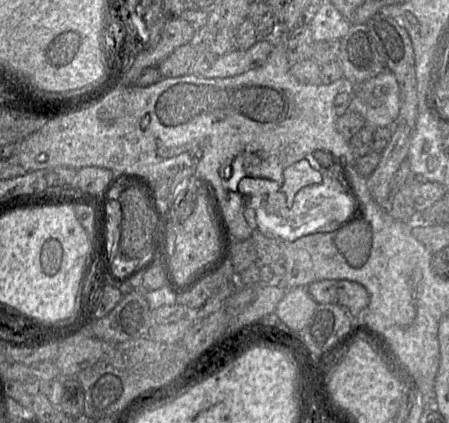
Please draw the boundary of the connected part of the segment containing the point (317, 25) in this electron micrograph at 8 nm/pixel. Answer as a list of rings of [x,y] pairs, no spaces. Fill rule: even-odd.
[[[328,1],[322,2],[311,24],[314,42],[340,40],[350,30],[351,23]]]

